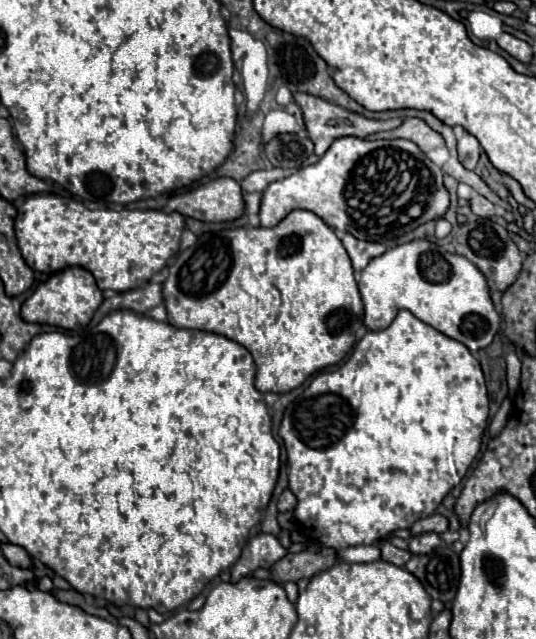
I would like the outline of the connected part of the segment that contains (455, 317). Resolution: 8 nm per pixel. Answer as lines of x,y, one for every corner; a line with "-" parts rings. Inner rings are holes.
411,240
411,242
399,244
391,250
387,250
385,254
373,258
367,264
367,268
363,268
359,274
359,292
361,292
361,300
365,306
363,324
369,330
385,330
393,322
397,312
401,308
407,308
415,318
433,326
439,332
463,342
471,352
481,350
493,342
495,334
499,332
499,322
501,322
501,316
491,302
489,286
485,282
487,282
485,276
473,262
469,262
465,256
447,252
445,248
441,248
435,242

